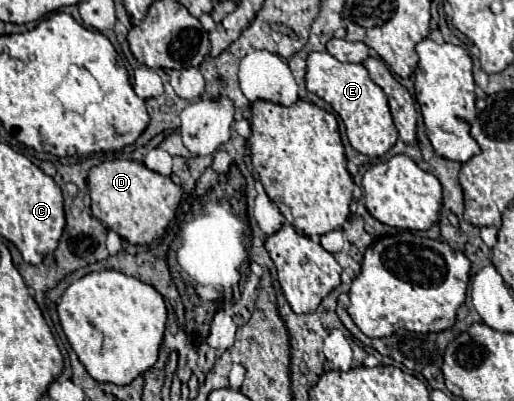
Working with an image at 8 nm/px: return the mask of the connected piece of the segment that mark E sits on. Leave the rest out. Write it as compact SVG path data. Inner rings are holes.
M328 51L310 53L306 59L306 87L316 93L342 117L346 125L346 135L350 145L368 157L382 157L396 141L398 131L392 123L390 107L384 91L370 79L368 71L360 63L342 63L334 59Z

